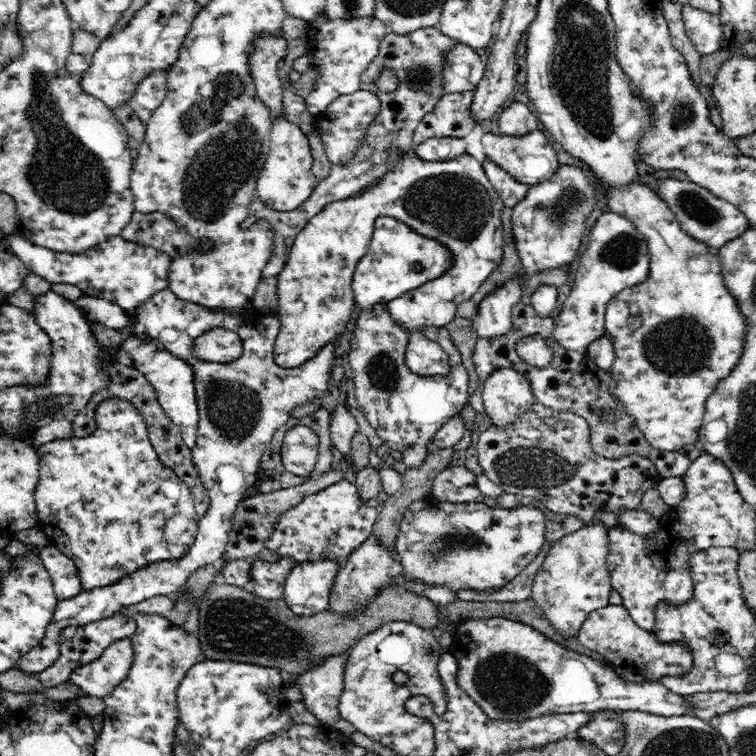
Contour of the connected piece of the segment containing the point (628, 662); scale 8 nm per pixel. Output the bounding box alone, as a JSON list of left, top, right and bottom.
[578,605,693,682]

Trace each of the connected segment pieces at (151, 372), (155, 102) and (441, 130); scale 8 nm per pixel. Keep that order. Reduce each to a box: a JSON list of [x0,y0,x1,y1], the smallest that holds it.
[[120,331,199,448],[128,70,168,125],[413,91,477,146]]

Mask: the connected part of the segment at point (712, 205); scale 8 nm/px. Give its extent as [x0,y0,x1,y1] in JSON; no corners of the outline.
[657,176,753,251]

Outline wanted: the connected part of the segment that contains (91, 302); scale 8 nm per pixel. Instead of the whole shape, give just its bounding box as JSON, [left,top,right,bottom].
[73,295,132,330]

